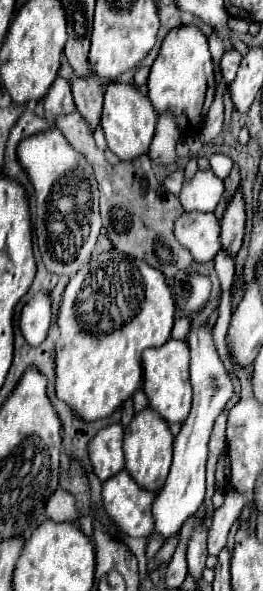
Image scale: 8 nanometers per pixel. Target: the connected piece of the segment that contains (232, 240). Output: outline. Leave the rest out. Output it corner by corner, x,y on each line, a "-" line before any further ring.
237,192
221,220
221,248
229,256
237,256
243,244
243,232
245,232
245,204
241,192

